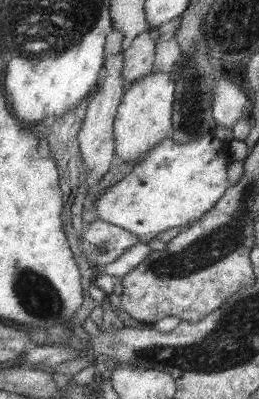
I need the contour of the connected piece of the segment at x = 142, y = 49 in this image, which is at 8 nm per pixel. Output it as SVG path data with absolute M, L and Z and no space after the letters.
M149 29L128 42L123 53L123 79L126 88L145 75L152 73L155 60L155 39Z

